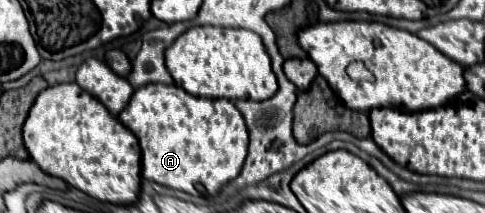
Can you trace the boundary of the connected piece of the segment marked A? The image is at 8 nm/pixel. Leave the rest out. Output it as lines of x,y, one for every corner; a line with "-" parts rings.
151,83
147,87
135,89
129,105
121,111
119,121
139,139
139,145
143,151
143,159
141,159
143,177
191,195
215,197
223,185
227,185
239,175
247,157
249,133
245,127
245,119
237,111
235,103
227,99
195,97
177,85

